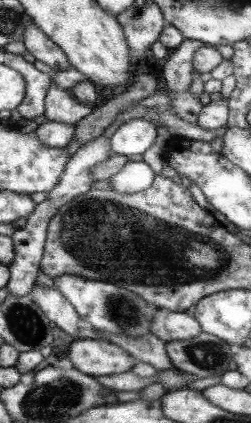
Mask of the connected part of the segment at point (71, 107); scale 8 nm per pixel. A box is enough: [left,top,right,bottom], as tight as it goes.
[46,71,97,125]

